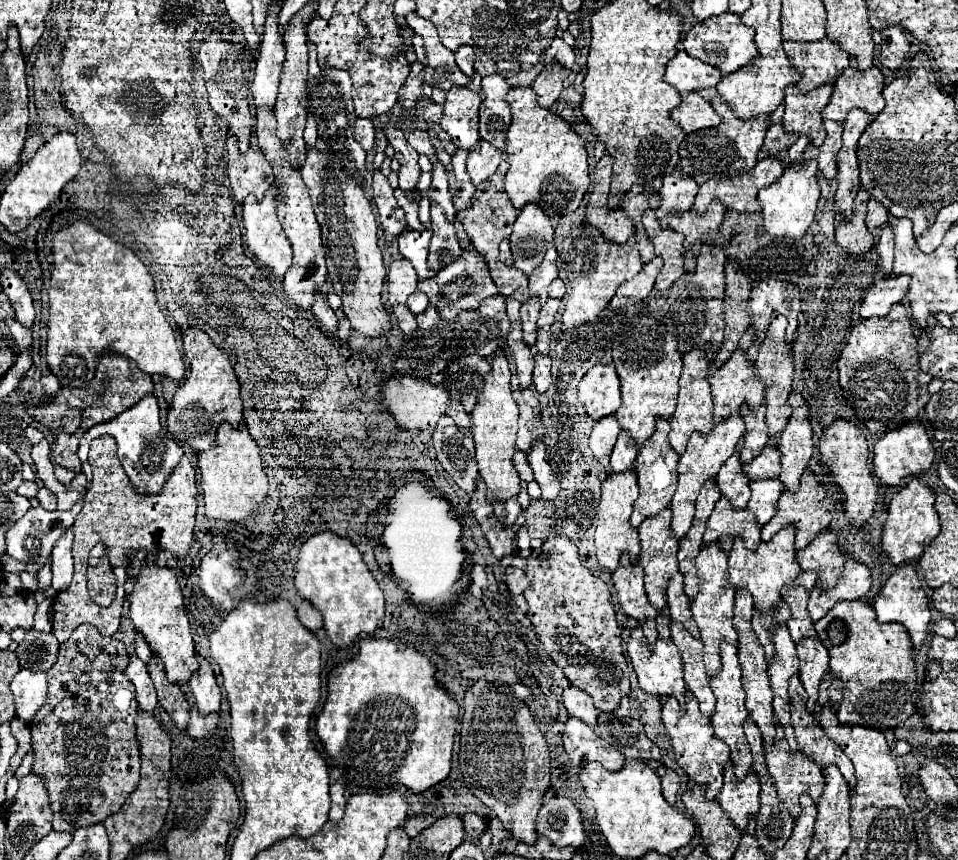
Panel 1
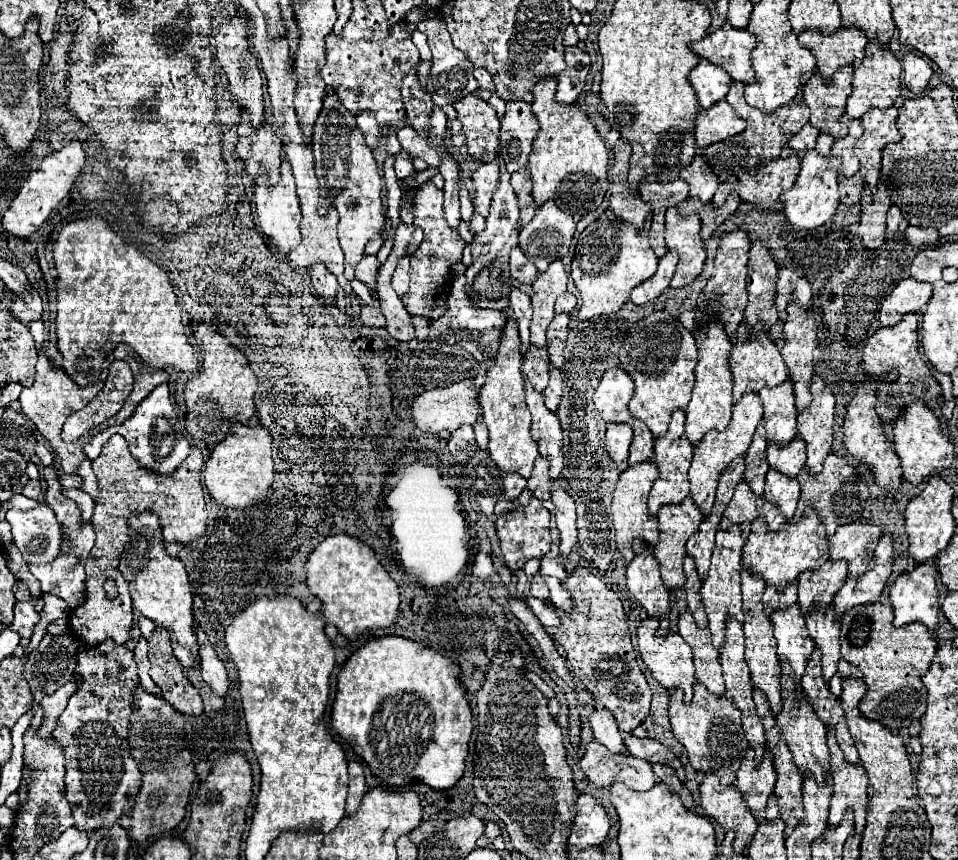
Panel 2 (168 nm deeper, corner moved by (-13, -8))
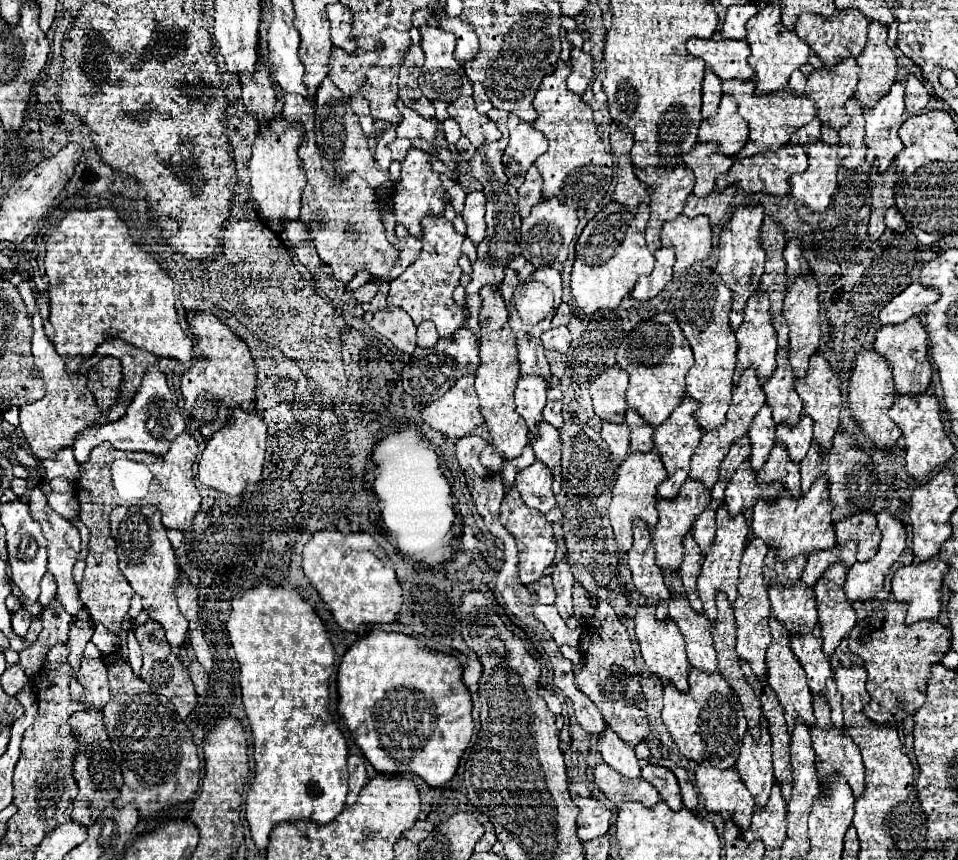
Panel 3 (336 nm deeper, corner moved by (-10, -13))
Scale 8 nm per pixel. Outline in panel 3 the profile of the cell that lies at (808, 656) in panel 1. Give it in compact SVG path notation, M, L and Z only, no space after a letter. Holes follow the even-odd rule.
M836 563L824 571L814 587L818 621L822 625L822 649L826 655L832 655L846 633L856 625L856 611L844 593L846 573L848 569L842 563Z

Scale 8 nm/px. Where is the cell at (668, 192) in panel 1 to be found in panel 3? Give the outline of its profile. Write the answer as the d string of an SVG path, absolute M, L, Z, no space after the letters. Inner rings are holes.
M696 143L688 155L684 155L684 163L694 171L696 185L694 195L704 197L714 189L714 181L720 173L726 173L732 167L730 157L718 153L716 143Z

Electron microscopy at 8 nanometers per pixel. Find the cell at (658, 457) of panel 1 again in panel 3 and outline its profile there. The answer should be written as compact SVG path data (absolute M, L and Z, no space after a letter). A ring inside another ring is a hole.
M684 395L684 397L682 397L682 403L670 413L670 417L668 417L660 427L656 427L654 447L656 447L656 451L660 453L662 463L664 463L666 471L668 471L668 475L670 475L670 477L658 487L658 497L662 497L662 499L672 499L674 495L678 495L682 483L684 483L686 477L688 477L692 453L694 453L694 449L698 447L698 441L700 441L700 437L702 437L702 429L700 429L700 425L698 425L696 419L694 419L696 409L698 409L698 401L694 401L692 397Z

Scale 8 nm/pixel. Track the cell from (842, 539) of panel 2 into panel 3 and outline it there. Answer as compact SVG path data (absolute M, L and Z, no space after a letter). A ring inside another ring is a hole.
M858 513L850 515L846 519L840 519L836 525L836 543L842 545L848 539L858 541L858 561L868 561L876 555L878 543L882 539L882 533L876 525L876 517L872 513Z

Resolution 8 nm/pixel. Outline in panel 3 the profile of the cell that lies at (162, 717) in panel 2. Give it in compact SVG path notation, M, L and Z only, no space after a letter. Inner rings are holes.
M108 655L108 657L102 657L102 661L108 667L110 693L112 693L112 699L102 709L102 715L104 715L104 725L108 729L114 757L120 765L122 779L124 779L124 783L120 787L120 795L114 803L120 807L132 803L138 807L140 817L156 819L160 815L160 811L164 811L164 807L172 807L172 805L188 801L190 795L196 793L196 789L198 789L200 759L196 753L192 733L186 727L186 723L180 719L180 715L176 713L172 703L168 699L164 699L162 695L156 695L148 683L144 683L138 675L132 673L132 667L128 661L124 661L120 655Z

